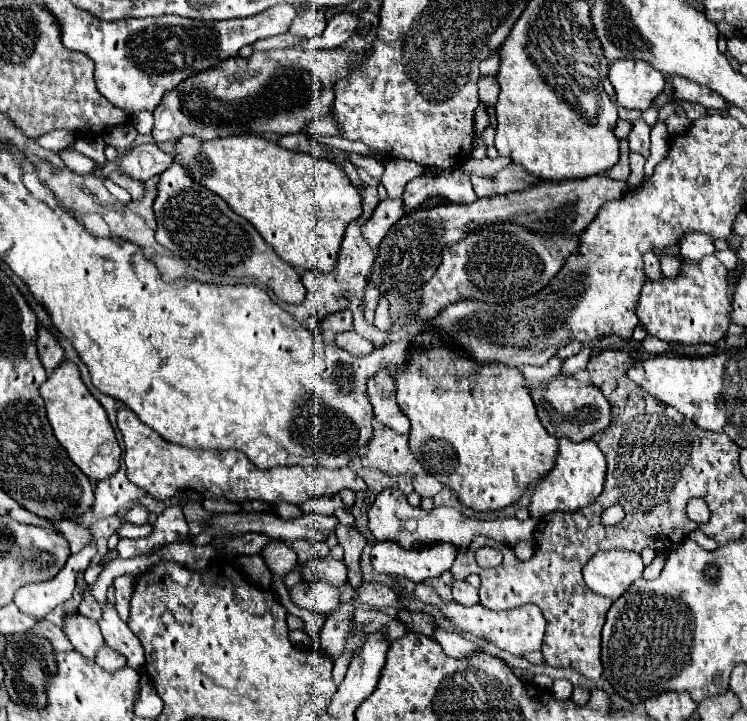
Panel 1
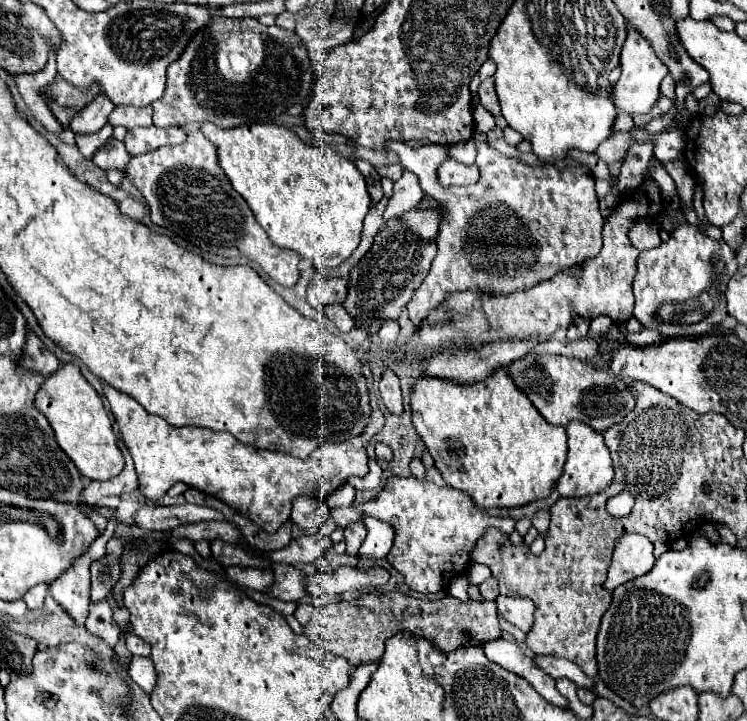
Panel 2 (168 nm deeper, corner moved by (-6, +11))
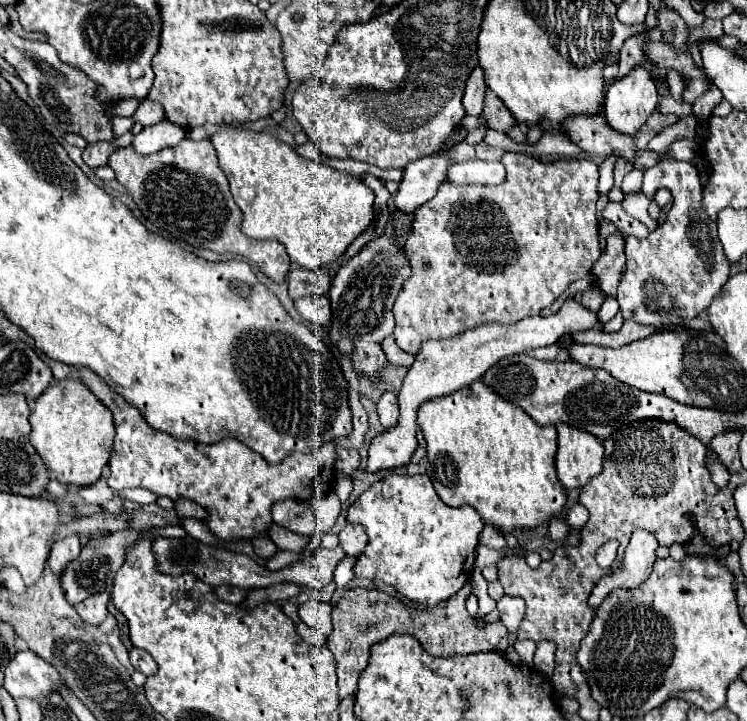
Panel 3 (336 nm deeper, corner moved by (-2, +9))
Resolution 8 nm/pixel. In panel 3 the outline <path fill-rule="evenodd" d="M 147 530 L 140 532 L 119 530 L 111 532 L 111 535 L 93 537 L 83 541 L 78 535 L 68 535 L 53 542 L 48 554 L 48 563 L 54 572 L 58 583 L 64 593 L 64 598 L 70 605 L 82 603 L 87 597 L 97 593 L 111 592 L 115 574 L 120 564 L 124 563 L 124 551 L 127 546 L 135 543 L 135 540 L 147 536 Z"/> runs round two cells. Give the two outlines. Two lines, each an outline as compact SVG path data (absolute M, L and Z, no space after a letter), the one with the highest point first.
M119 530L111 532L111 535L105 535L105 537L100 535L100 537L83 541L79 555L76 559L69 560L58 577L58 583L63 590L65 600L75 606L91 595L103 591L111 592L115 574L119 570L120 564L124 563L126 547L135 543L135 540L146 537L147 534L147 530L140 532Z
M68 535L53 542L48 554L48 563L56 578L60 577L69 560L76 559L81 551L83 539L78 535Z

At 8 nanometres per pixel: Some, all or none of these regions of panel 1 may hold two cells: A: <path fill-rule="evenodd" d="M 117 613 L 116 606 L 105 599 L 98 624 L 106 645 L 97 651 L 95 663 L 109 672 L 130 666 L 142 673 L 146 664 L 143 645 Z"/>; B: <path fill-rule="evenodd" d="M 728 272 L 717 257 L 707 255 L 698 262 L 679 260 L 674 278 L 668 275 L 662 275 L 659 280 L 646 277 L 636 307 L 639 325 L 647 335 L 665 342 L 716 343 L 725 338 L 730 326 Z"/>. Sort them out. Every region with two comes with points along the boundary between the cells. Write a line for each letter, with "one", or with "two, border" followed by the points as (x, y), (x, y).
A: two, border (106, 645), (118, 651), (124, 657), (126, 665)
B: one

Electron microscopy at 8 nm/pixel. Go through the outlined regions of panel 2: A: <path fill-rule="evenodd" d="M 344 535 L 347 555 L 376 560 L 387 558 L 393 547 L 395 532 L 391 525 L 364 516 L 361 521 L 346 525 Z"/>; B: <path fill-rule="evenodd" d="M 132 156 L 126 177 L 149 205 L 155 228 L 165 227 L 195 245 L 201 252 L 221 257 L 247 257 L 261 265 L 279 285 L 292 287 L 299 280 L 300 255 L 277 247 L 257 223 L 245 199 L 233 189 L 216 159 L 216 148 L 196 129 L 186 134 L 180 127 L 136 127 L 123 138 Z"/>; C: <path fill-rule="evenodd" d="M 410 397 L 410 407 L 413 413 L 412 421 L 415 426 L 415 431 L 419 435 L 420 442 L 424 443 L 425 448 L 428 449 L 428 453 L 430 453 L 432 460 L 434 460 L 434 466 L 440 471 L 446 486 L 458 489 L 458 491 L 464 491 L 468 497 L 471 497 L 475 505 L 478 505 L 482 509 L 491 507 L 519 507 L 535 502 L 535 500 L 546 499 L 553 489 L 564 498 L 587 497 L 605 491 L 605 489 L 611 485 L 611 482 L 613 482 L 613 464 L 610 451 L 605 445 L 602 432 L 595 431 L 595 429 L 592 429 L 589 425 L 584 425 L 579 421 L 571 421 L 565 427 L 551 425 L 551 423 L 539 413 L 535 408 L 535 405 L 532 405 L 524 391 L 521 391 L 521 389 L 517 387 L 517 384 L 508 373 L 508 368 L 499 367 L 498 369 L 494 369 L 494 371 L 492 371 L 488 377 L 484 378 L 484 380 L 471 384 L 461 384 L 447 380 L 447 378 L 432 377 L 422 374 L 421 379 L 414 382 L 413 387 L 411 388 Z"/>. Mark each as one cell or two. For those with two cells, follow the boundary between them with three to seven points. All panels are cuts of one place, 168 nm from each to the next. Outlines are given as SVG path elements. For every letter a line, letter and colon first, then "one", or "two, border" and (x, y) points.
A: two, border (361, 521), (366, 532), (364, 540), (358, 549), (358, 555)
B: two, border (186, 134), (184, 140), (178, 144), (159, 146), (151, 152), (145, 152), (132, 157)
C: two, border (564, 427), (567, 438), (567, 452), (562, 472), (553, 485), (554, 488)

